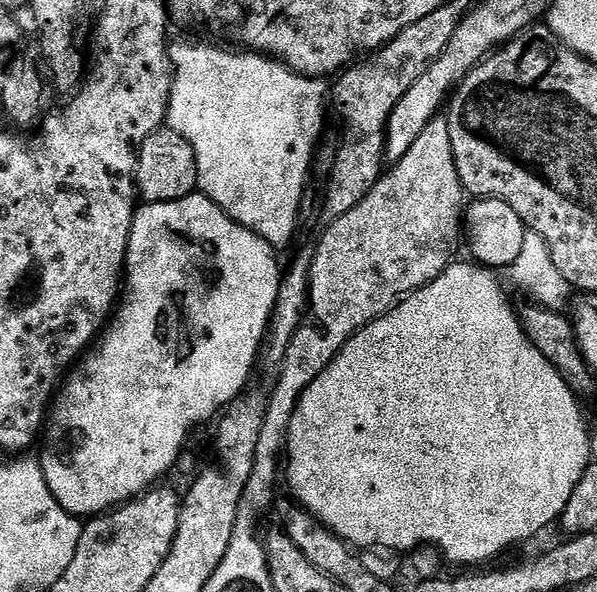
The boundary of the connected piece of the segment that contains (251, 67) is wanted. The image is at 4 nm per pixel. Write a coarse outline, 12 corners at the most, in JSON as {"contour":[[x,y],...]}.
{"contour":[[169,44],[165,126],[197,190],[281,249],[328,87],[277,59]]}

